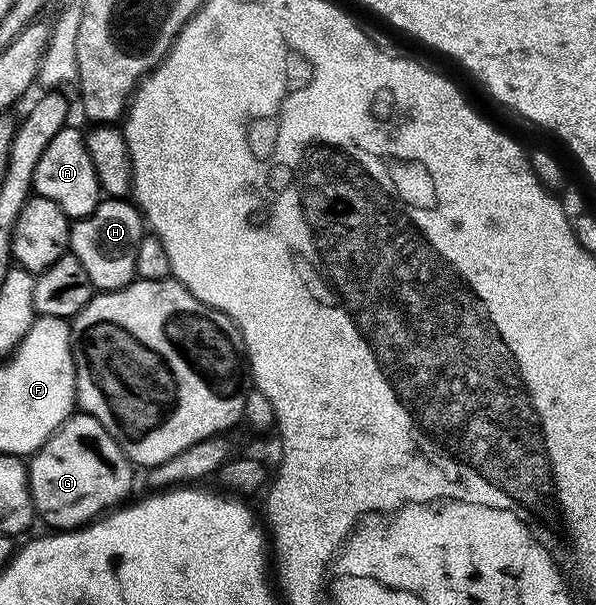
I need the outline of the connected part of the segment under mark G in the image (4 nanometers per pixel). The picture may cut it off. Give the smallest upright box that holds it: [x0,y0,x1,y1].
[27,413,136,531]

